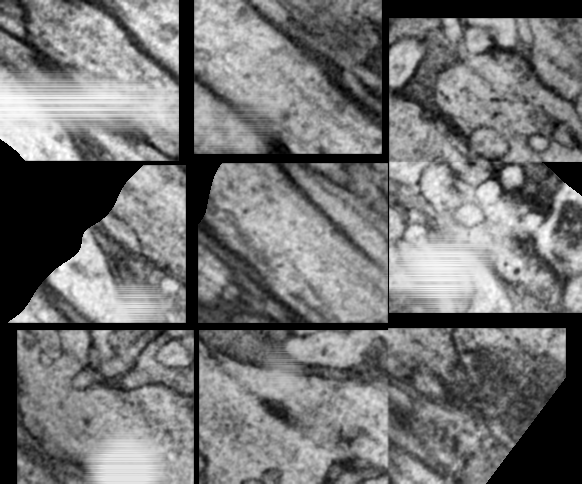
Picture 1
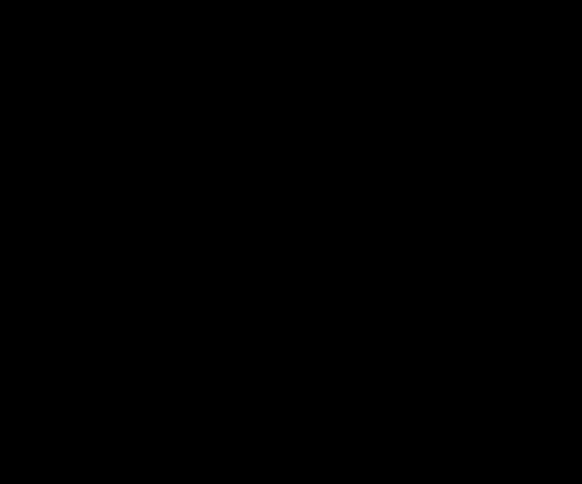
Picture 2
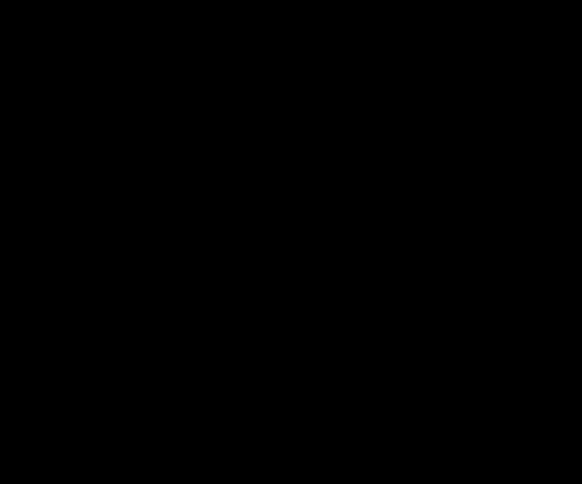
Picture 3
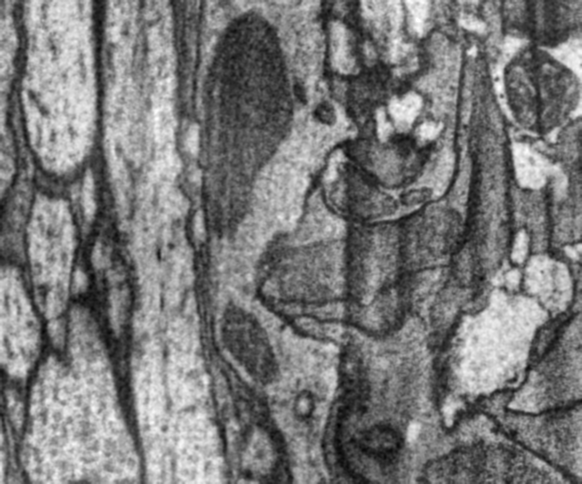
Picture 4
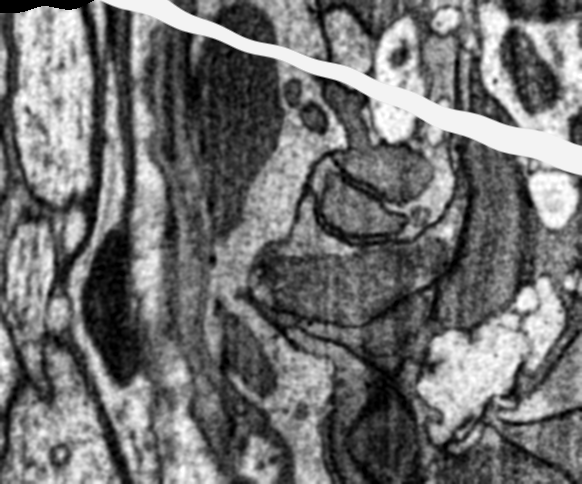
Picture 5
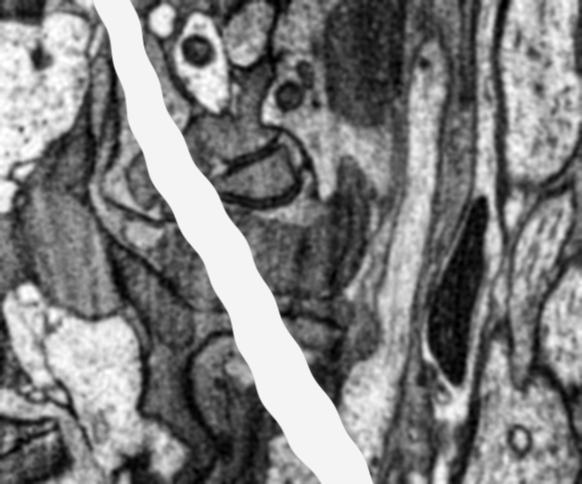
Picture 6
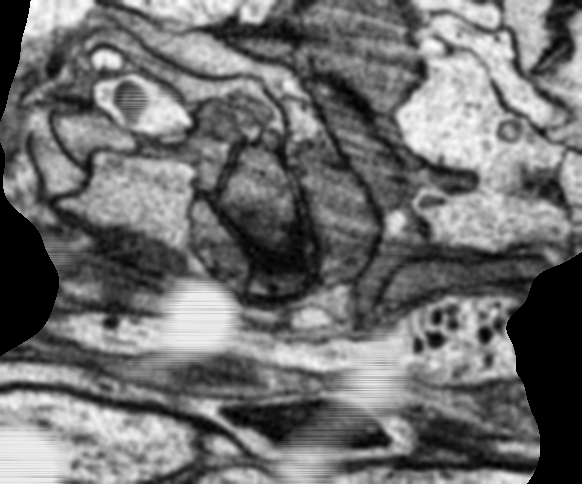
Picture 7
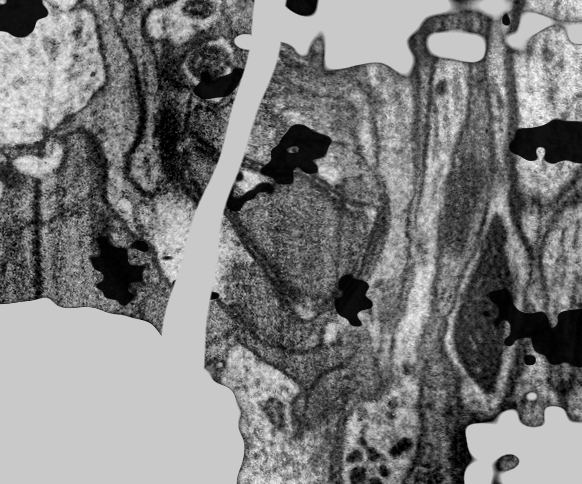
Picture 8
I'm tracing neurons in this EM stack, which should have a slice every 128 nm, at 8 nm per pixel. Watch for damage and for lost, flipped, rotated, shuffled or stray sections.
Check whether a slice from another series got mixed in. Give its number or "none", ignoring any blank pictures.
none

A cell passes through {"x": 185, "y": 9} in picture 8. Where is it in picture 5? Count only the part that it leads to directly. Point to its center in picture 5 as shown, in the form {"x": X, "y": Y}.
{"x": 446, "y": 20}

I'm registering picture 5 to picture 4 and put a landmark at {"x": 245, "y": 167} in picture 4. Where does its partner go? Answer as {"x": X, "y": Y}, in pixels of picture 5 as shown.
{"x": 244, "y": 176}

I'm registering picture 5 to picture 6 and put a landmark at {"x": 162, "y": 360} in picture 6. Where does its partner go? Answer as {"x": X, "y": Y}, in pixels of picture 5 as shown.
{"x": 391, "y": 369}

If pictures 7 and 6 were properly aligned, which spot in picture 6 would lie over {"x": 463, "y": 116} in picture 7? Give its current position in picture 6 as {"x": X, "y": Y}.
{"x": 102, "y": 380}

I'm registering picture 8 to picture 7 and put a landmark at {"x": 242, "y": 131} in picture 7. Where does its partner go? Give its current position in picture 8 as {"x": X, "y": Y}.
{"x": 180, "y": 173}

